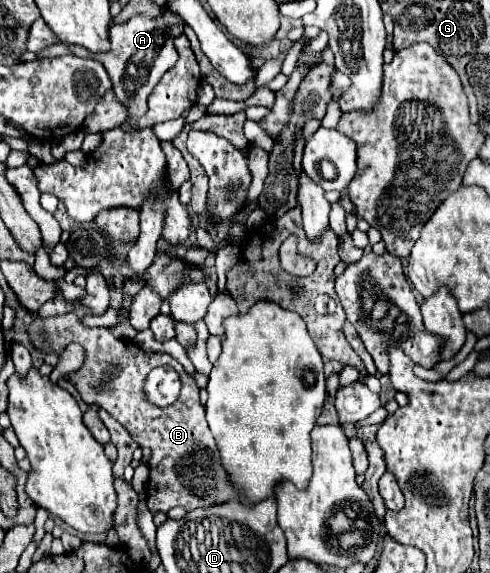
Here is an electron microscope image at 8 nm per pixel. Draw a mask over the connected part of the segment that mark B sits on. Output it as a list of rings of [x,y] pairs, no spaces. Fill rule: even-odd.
[[[74,314],[52,316],[52,318],[40,318],[38,316],[30,326],[32,326],[32,328],[28,328],[30,330],[30,340],[44,354],[48,354],[48,352],[60,354],[64,350],[66,342],[78,342],[84,348],[86,358],[84,358],[82,368],[68,374],[66,378],[70,378],[70,382],[76,384],[76,388],[82,394],[86,404],[94,402],[94,404],[102,406],[116,422],[120,422],[128,430],[128,434],[132,436],[132,440],[136,444],[140,444],[142,448],[152,450],[150,460],[148,460],[150,476],[148,476],[148,488],[146,488],[146,504],[148,504],[148,510],[152,514],[158,514],[158,512],[166,514],[170,508],[176,508],[176,506],[182,506],[186,510],[196,510],[196,508],[208,508],[208,506],[214,506],[214,504],[224,504],[228,500],[240,500],[238,490],[230,484],[230,476],[228,476],[226,468],[222,466],[218,446],[216,446],[214,436],[212,436],[212,432],[208,428],[208,422],[204,418],[204,408],[202,408],[200,398],[198,398],[198,386],[196,386],[194,378],[190,378],[184,372],[184,368],[180,366],[178,360],[174,360],[172,356],[162,354],[162,352],[142,352],[142,350],[138,350],[138,346],[132,340],[118,340],[106,328],[84,328]],[[164,364],[178,370],[180,380],[182,380],[182,392],[180,392],[180,396],[174,404],[170,404],[166,408],[154,408],[154,406],[150,406],[142,400],[140,390],[142,390],[142,382],[144,382],[146,374],[152,368],[164,366]],[[110,368],[116,368],[116,376],[112,376],[112,380],[106,384],[104,378],[106,378],[106,372]]]

